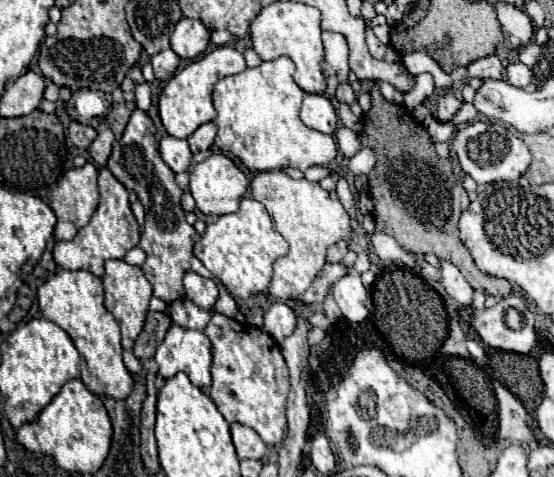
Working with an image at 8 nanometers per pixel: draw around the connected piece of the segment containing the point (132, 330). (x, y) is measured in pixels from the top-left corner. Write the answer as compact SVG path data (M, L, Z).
M107 260L105 262L103 284L105 284L105 306L115 316L115 320L119 322L119 328L121 328L121 344L125 350L131 350L135 344L135 338L143 330L145 316L149 310L149 300L153 296L153 288L151 288L149 280L145 278L143 270L139 266L127 264L125 260Z

